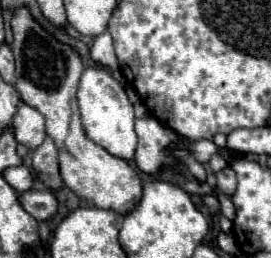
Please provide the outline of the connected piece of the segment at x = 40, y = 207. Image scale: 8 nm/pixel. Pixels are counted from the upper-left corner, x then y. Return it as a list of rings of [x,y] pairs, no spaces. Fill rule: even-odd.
[[[30,189],[20,195],[20,203],[36,221],[50,221],[58,211],[58,199],[50,189]]]

